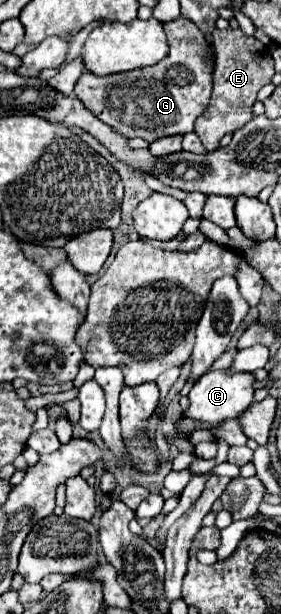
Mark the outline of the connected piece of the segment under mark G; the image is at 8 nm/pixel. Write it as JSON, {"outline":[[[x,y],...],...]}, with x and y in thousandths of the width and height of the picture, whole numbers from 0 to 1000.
{"outline":[[[658,28],[587,37],[587,50],[609,83],[559,106],[459,119],[402,119],[402,125],[295,119],[267,138],[267,155],[295,171],[445,223],[509,223],[544,233],[566,223],[673,217],[687,213],[687,197],[744,171],[765,103],[744,90],[744,67],[715,47]]]}

